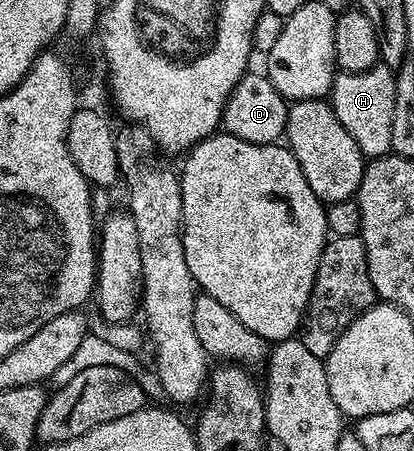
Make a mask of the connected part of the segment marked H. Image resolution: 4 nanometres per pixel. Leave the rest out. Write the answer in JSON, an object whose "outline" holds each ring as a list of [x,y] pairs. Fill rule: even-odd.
{"outline":[[[374,64],[364,72],[339,72],[331,84],[329,103],[337,114],[341,126],[349,130],[353,142],[365,158],[386,156],[393,142],[393,98],[395,97],[395,72],[386,64]]]}

